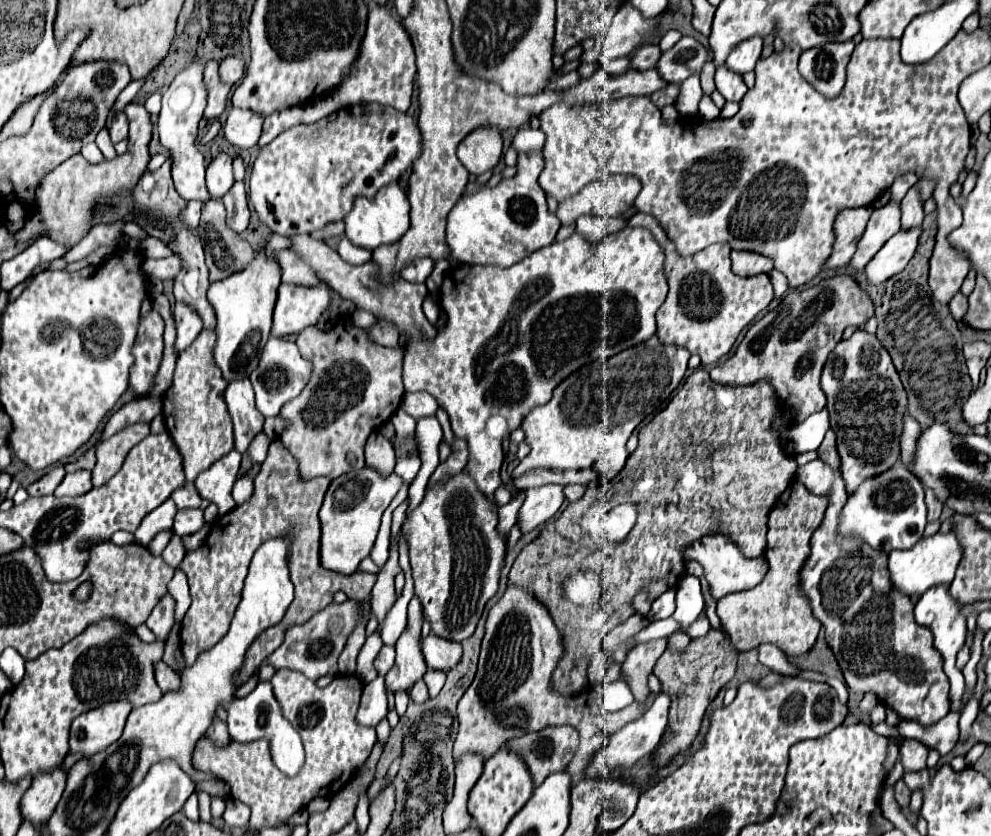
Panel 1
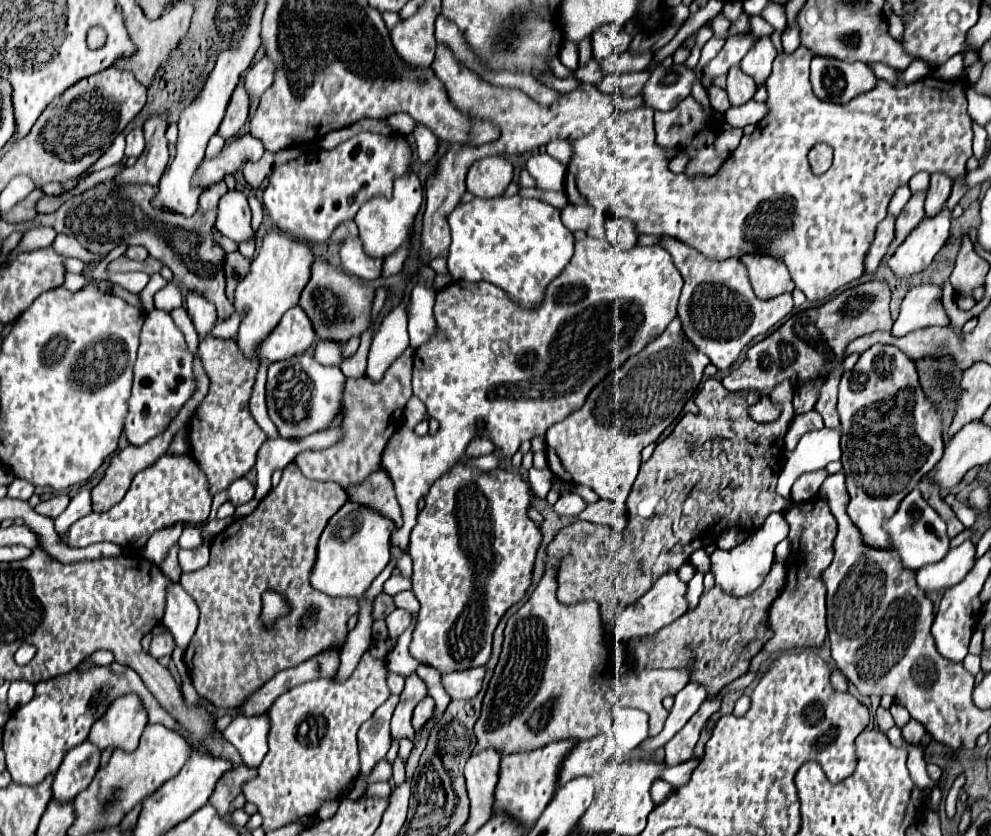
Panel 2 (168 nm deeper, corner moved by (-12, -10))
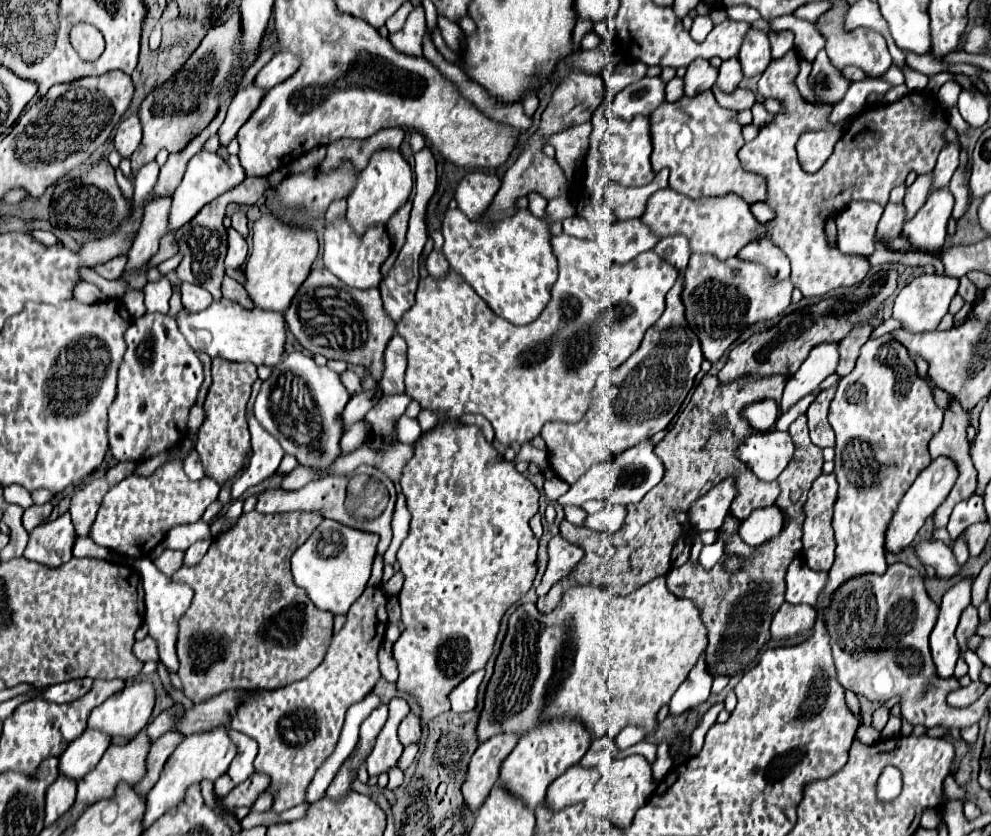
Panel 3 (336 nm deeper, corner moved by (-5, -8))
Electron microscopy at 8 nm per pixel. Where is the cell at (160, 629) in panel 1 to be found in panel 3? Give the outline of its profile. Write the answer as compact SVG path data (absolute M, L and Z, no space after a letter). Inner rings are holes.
M145 638L141 642L135 642L133 646L133 654L141 660L141 662L149 662L149 660L155 660L159 662L159 652L157 652L157 646L155 646L155 640L153 638Z

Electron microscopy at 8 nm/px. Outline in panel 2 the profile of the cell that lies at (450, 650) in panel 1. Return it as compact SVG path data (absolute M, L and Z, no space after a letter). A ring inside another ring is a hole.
M472 668L470 672L450 672L442 676L442 684L452 700L470 700L480 692L484 674L484 668Z

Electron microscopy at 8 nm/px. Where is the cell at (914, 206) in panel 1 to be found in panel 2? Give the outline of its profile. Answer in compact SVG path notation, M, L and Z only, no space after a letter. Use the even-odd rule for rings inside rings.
M938 172L930 176L930 190L926 196L926 216L934 216L944 208L950 190L952 190L952 178L948 174Z

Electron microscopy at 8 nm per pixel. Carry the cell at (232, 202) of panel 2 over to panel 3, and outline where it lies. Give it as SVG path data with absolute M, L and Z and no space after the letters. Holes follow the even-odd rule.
M233 226L227 228L227 258L225 258L227 268L235 270L243 266L247 260L247 252L249 252L247 240Z

